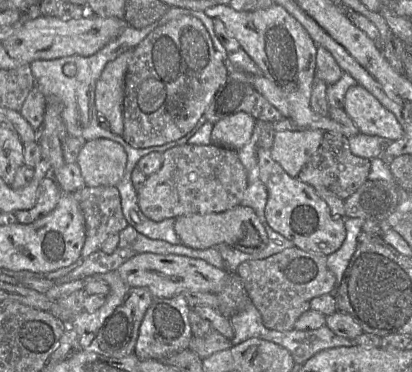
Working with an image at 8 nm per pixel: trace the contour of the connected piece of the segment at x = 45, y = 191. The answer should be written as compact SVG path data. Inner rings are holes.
M52 176L44 177L38 186L35 206L29 210L14 212L12 219L21 224L29 224L36 221L54 210L61 194L62 191Z

